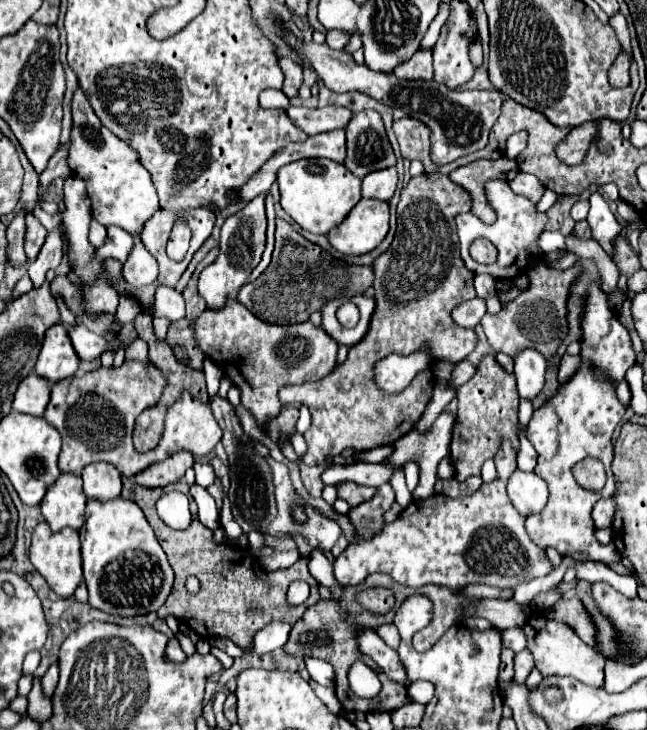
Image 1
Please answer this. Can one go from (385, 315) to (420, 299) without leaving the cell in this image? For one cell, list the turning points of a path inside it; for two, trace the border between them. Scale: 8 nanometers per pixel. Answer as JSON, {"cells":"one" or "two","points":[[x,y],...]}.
{"cells":"one","points":[[406,311]]}

